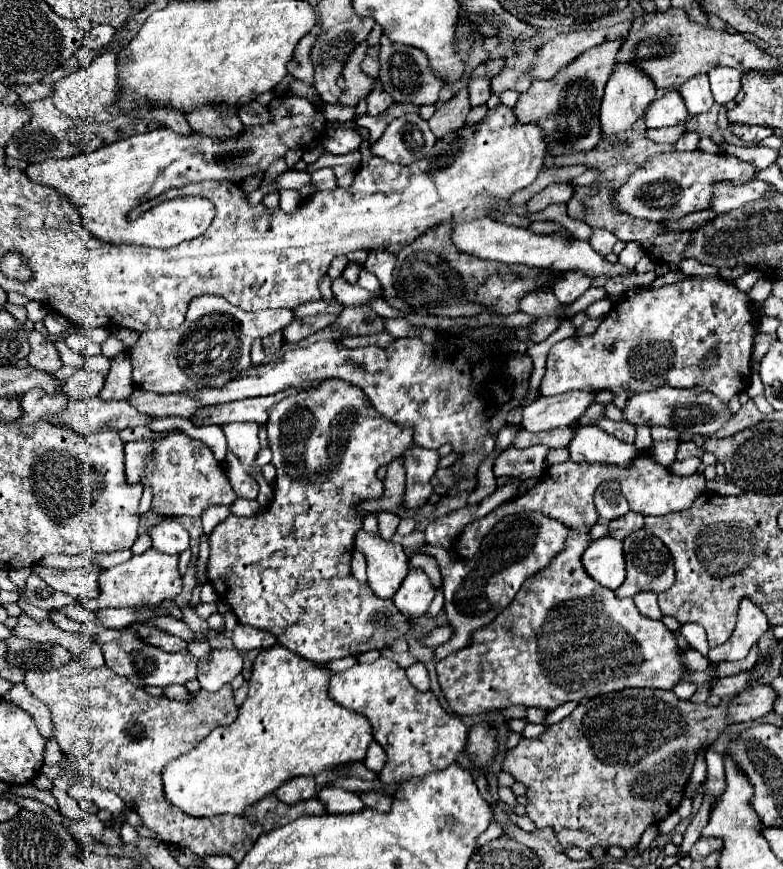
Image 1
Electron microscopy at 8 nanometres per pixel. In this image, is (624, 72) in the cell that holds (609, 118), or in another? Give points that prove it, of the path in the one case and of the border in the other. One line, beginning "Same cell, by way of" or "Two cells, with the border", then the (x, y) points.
Same cell, by way of (625, 101)

